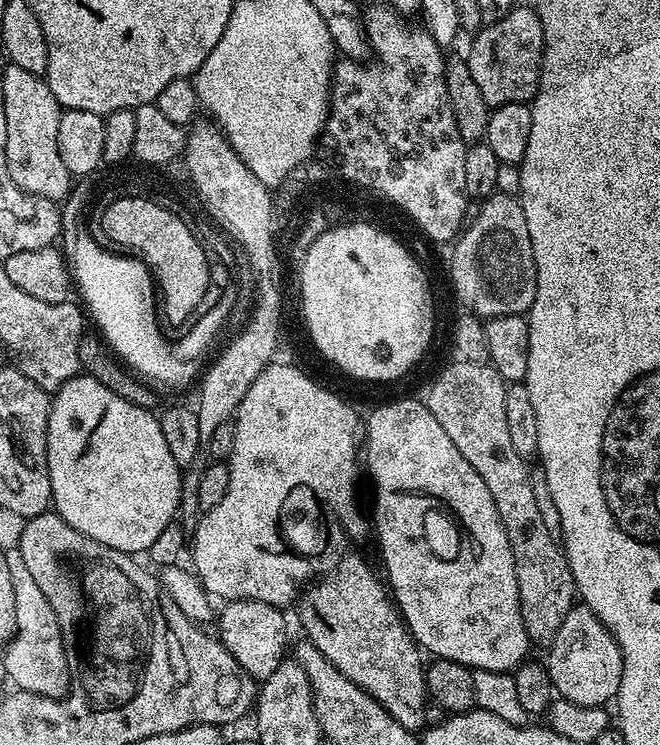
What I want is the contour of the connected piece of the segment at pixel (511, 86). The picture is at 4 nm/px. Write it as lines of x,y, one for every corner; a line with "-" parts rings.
514,6
509,12
496,18
493,24
486,24
479,29
481,32
472,40
472,49
468,52
468,66
466,65
466,72
473,76
476,84
482,85
485,102
489,106
499,106
523,104
535,100
536,91
540,88
540,68
544,64
544,31
535,7

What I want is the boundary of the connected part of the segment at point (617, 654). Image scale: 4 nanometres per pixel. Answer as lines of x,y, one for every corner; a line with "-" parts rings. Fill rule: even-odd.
580,602
570,609
547,652
546,667
553,689
563,699
578,702
578,706
599,708
619,693
624,656
616,645
616,639
587,604

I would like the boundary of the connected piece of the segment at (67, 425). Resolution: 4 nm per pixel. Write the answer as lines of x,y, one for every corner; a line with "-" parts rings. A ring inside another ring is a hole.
81,374
70,378
62,387
57,388
51,397
52,409
48,419
48,433
46,442
48,443
48,469
50,470
50,490
52,491
51,507
59,514
63,520
74,530
94,538
94,542
102,542
102,546
110,546
114,550
122,550
129,554
144,554
166,530
166,526
177,519
177,512
180,504
180,482
182,475
181,465
174,462
174,454
170,454
170,446
166,446
166,437
162,434
162,426
155,411
134,405
124,397
114,394
113,390
108,390
106,386
95,381
91,376

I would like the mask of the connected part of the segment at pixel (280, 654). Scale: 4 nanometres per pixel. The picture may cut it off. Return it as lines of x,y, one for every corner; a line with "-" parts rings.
229,600
223,607
218,612
218,639
224,643
226,650
230,650
230,654
234,654
236,661
253,680
268,680
286,658
287,652
284,651
288,648
288,624
284,621
285,613
257,600

